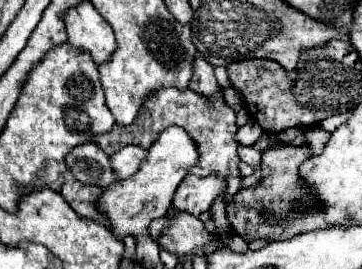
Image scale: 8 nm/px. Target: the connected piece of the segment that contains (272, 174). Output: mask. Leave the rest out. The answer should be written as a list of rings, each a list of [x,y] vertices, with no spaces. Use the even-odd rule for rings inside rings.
[[[284,146],[262,154],[262,178],[250,188],[234,194],[226,204],[226,216],[236,234],[248,240],[284,240],[302,232],[326,228],[324,214],[316,210],[316,202],[310,192],[298,180],[298,166],[310,158],[308,146]],[[270,216],[270,218],[268,218]]]

